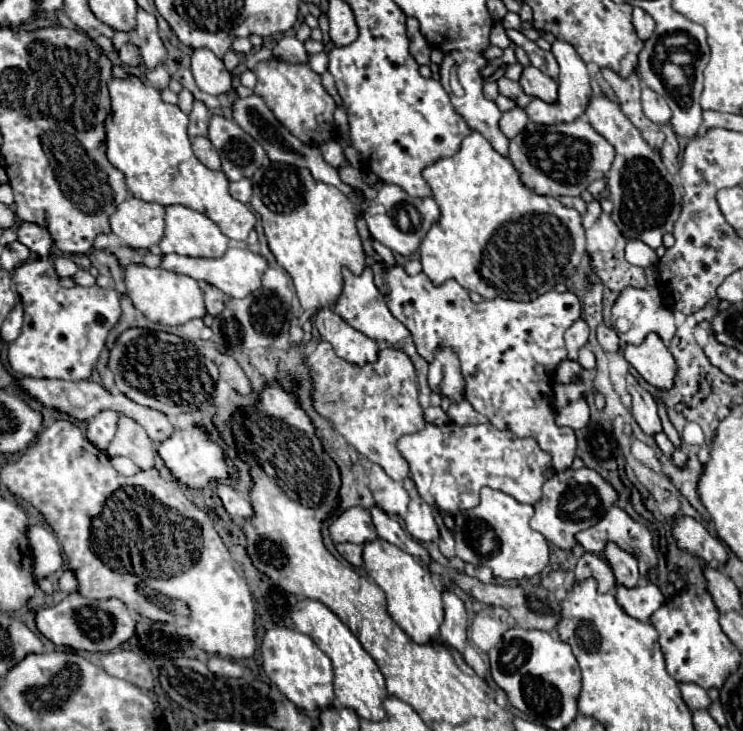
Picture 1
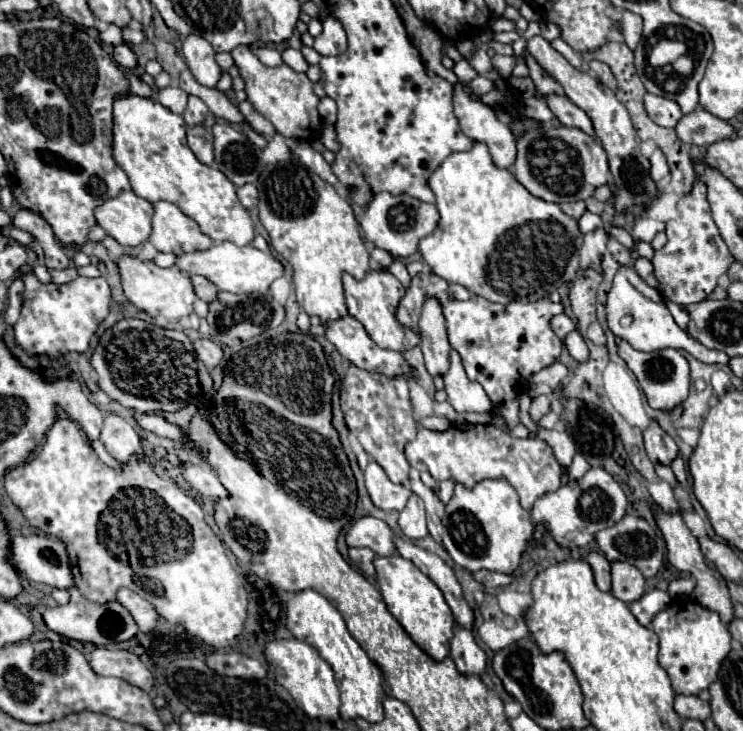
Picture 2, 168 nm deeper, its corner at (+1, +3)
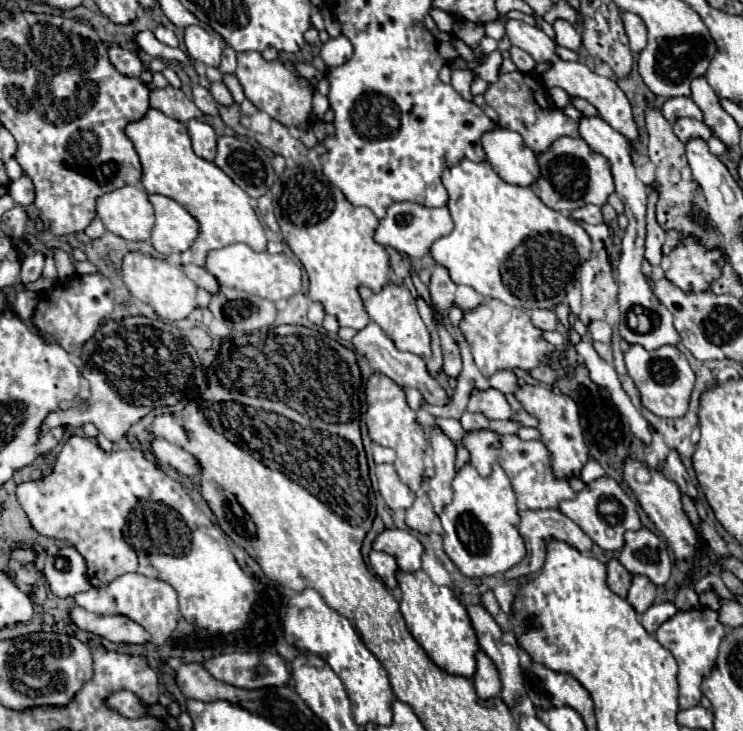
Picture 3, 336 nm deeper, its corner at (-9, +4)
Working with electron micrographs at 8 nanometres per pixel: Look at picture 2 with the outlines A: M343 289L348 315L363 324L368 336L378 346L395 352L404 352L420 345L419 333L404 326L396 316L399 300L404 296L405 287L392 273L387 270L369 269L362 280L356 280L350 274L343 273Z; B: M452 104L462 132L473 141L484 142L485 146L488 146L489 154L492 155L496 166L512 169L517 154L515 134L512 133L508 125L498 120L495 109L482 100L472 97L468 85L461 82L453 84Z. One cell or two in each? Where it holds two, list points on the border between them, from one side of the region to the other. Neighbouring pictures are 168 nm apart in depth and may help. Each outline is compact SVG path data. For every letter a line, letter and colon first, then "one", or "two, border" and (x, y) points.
A: one
B: one

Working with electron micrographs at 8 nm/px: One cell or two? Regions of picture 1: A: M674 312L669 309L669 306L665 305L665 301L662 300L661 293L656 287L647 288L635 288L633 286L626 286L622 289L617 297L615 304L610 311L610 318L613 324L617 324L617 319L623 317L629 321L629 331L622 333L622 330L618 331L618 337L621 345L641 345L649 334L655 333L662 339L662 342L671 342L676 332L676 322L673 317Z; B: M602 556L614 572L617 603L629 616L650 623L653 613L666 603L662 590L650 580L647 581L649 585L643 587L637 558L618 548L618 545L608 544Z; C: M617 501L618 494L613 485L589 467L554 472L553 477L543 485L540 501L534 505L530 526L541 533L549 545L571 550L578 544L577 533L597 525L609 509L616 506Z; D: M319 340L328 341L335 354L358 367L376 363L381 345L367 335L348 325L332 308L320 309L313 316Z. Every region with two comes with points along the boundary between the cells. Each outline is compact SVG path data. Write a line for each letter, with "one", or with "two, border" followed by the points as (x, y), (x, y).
A: one
B: two, border (641, 584), (630, 588), (622, 584), (616, 586)
C: one
D: one

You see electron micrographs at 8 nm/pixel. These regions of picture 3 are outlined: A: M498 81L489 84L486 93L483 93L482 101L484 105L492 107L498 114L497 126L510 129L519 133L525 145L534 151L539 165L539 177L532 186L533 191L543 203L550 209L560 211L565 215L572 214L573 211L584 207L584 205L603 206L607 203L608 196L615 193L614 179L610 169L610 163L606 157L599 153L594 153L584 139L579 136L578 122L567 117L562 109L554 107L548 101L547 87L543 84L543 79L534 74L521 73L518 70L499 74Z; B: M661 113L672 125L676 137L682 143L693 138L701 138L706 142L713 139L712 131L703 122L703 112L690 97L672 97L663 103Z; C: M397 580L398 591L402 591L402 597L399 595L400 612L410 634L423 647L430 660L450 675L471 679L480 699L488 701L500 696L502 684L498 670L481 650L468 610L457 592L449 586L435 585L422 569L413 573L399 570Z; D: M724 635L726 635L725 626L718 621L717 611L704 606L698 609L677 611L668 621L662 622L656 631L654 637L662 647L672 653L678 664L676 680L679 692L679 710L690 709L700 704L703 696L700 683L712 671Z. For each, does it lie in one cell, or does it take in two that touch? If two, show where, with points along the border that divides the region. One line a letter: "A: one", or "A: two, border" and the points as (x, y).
A: two, border (578, 137), (559, 137), (537, 156)
B: two, border (702, 121), (690, 117), (679, 117), (671, 123)
C: two, border (481, 650), (475, 655), (476, 669), (472, 679)
D: one

